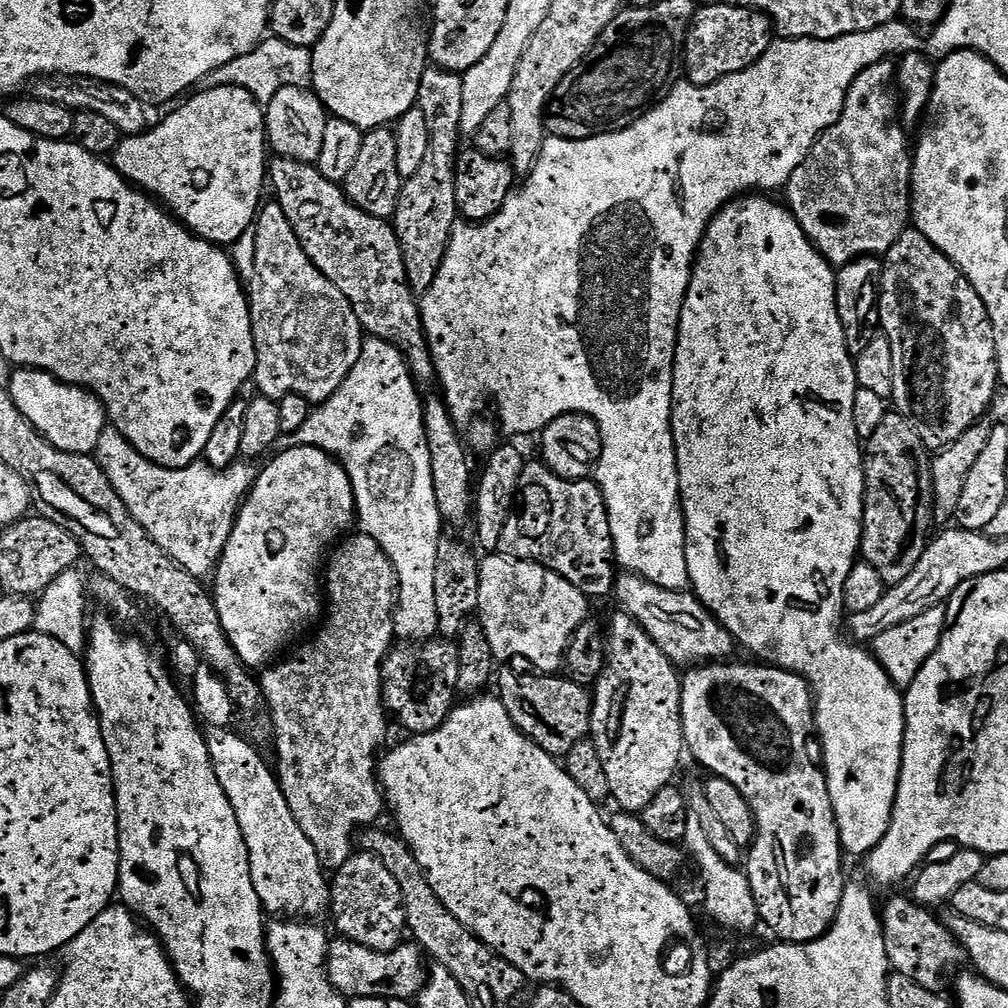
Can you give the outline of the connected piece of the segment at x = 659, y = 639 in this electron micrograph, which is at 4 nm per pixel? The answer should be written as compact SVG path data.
M624 572L616 579L615 596L620 604L618 605L619 609L639 622L642 630L646 630L648 637L659 646L662 654L666 654L673 664L677 666L699 666L709 662L724 662L731 657L728 656L731 654L732 648L734 649L731 634L715 620L712 612L697 599L695 593L686 590L682 592L666 590L657 586L656 583L642 579L640 576Z

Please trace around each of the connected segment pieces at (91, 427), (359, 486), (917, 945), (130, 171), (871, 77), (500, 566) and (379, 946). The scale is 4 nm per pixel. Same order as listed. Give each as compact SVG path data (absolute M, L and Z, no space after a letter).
M17 367L7 386L14 406L18 406L22 418L26 418L26 422L30 422L30 426L38 430L38 434L46 437L58 450L83 456L93 455L98 446L98 438L102 438L102 430L106 426L103 402L93 392L76 384L32 384L32 376L33 369Z
M365 339L362 350L358 354L358 362L354 362L354 370L350 370L350 374L346 374L342 386L338 386L338 390L329 400L313 407L310 418L306 418L306 423L297 432L291 433L290 440L296 446L321 448L329 456L335 456L340 461L340 465L346 470L354 490L359 527L364 527L361 528L363 535L374 538L382 546L382 550L390 558L390 562L396 571L398 591L396 594L396 609L392 612L392 631L395 639L400 642L423 644L425 640L433 639L440 631L438 626L438 605L434 602L434 570L438 566L438 546L442 539L442 533L440 533L442 521L438 510L438 502L434 498L434 478L430 470L430 450L424 437L424 404L422 399L420 400L419 394L416 393L416 384L412 379L414 379L413 373L406 370L406 361L403 354L394 345L387 344L384 340Z
M911 895L892 896L885 904L883 901L882 923L891 971L897 976L914 978L914 982L918 982L918 986L926 986L926 990L940 992L948 968L962 960L962 949L943 919L932 912L935 911L916 903Z
M220 82L212 87L216 88L192 94L197 96L189 95L183 101L185 104L174 109L161 124L153 128L151 125L137 136L125 135L112 152L110 163L129 184L159 201L195 236L201 236L212 244L231 246L255 225L262 207L260 191L266 188L266 112L250 93L237 84Z
M885 58L856 75L838 122L817 138L810 154L806 154L802 166L790 174L786 185L788 211L808 235L809 242L833 266L843 266L863 256L883 257L910 224L913 153L910 142L908 144L900 130L901 125L891 124L892 111L898 108L897 97L895 100L891 92L898 68L892 63Z
M503 554L485 556L488 557L480 560L478 623L486 630L486 638L490 638L493 657L512 662L517 656L529 660L537 673L559 673L573 634L589 619L589 597L566 578L533 560Z
M357 851L349 856L348 861L341 868L335 869L330 880L330 887L332 890L330 916L336 919L336 928L340 931L337 933L343 939L353 940L362 946L370 946L370 950L382 950L383 952L399 946L402 942L400 931L402 933L405 931L408 919L404 909L402 890L394 878L394 874L390 874L390 870L386 870L382 861L373 856L371 852Z

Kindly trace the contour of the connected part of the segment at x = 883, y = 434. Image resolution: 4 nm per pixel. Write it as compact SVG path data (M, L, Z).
M892 410L886 418L882 418L882 426L874 430L874 434L862 448L864 454L864 517L862 518L862 534L860 535L860 556L863 563L874 566L878 574L882 574L882 582L891 586L902 582L914 566L918 566L918 558L922 558L924 549L930 543L928 531L934 525L934 493L932 490L932 466L929 449L924 447L922 438L918 438L911 422L899 412Z

